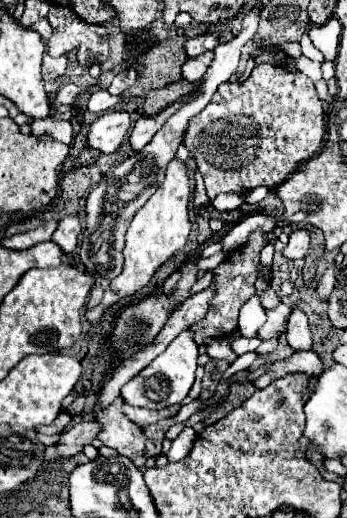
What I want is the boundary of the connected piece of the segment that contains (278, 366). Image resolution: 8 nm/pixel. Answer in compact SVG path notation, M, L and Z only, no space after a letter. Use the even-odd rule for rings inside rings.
M312 349L310 351L296 351L292 357L288 357L284 361L276 361L268 373L264 373L262 377L258 377L254 381L254 385L258 389L262 389L262 387L268 387L272 381L284 377L286 373L296 373L296 371L308 373L310 377L320 375L324 371L320 355L316 351L312 351Z

